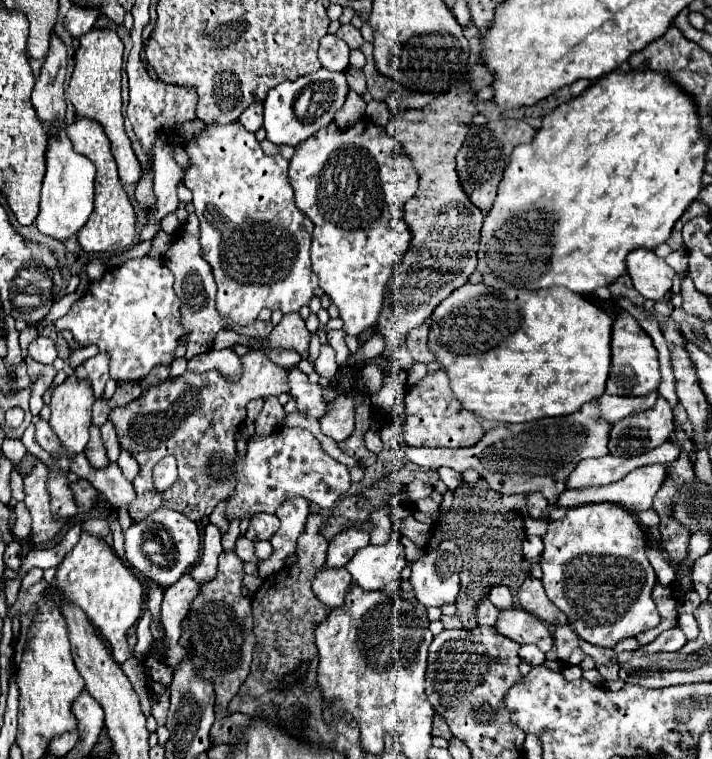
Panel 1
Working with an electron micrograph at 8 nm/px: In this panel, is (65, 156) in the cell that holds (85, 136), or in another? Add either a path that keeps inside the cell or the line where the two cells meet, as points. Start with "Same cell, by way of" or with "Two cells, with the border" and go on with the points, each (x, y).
Two cells, with the border (65, 130), (75, 152), (89, 158), (96, 168), (94, 210), (85, 226), (76, 235)

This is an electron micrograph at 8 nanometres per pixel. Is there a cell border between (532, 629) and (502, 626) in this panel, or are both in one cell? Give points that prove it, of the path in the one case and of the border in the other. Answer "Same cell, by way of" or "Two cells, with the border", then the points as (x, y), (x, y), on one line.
Same cell, by way of (517, 626)

